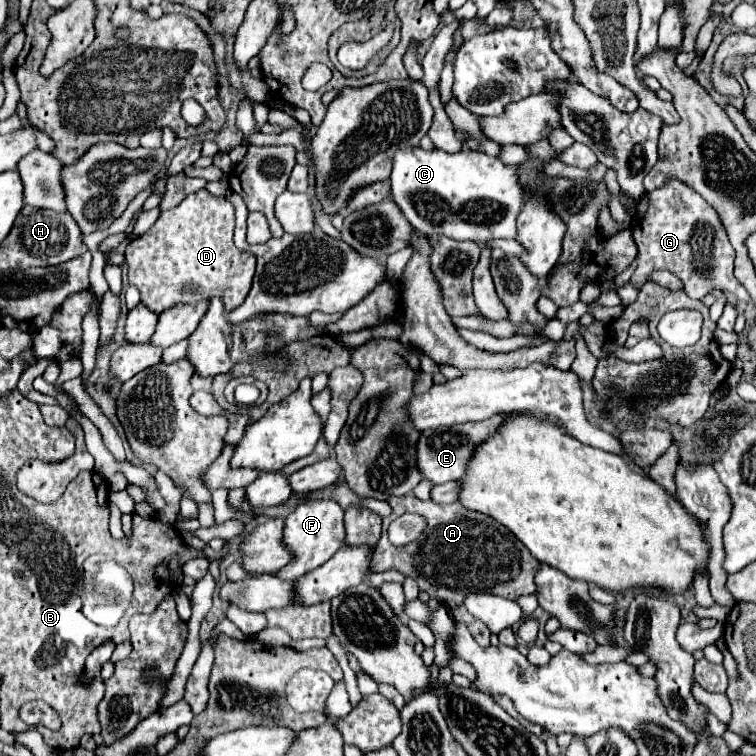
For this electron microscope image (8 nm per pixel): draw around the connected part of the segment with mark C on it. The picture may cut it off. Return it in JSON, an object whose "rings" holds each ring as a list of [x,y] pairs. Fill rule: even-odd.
{"rings":[[[403,148],[393,156],[393,172],[391,172],[391,198],[403,210],[413,228],[421,234],[443,234],[453,240],[473,240],[487,242],[493,238],[515,238],[515,220],[523,206],[523,188],[519,184],[519,174],[515,166],[503,164],[495,156],[463,150],[457,154],[443,152],[439,148],[423,150]]]}

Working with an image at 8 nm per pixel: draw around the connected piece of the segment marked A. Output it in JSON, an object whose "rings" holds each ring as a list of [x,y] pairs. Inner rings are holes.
{"rings":[[[407,494],[401,498],[389,498],[389,506],[393,508],[393,512],[391,516],[383,518],[383,536],[379,540],[379,546],[375,548],[371,572],[385,572],[395,568],[407,578],[413,578],[419,584],[421,592],[427,592],[431,598],[437,598],[441,604],[445,604],[451,610],[453,620],[463,622],[481,646],[489,646],[489,629],[483,622],[477,622],[477,618],[467,616],[467,608],[463,604],[465,596],[469,592],[489,592],[515,600],[523,594],[535,594],[533,578],[541,564],[503,524],[485,514],[467,510],[459,502],[443,506],[431,500],[423,502],[413,494]],[[405,512],[423,516],[427,520],[427,528],[415,542],[393,546],[387,538],[389,520],[395,520]]]}

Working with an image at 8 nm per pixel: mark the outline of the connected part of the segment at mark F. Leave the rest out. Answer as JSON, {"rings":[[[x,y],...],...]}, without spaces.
{"rings":[[[313,500],[301,502],[287,518],[283,528],[283,544],[291,552],[291,560],[275,574],[281,580],[295,582],[303,574],[319,568],[331,554],[335,554],[345,540],[345,526],[343,526],[343,508],[335,500]]]}

